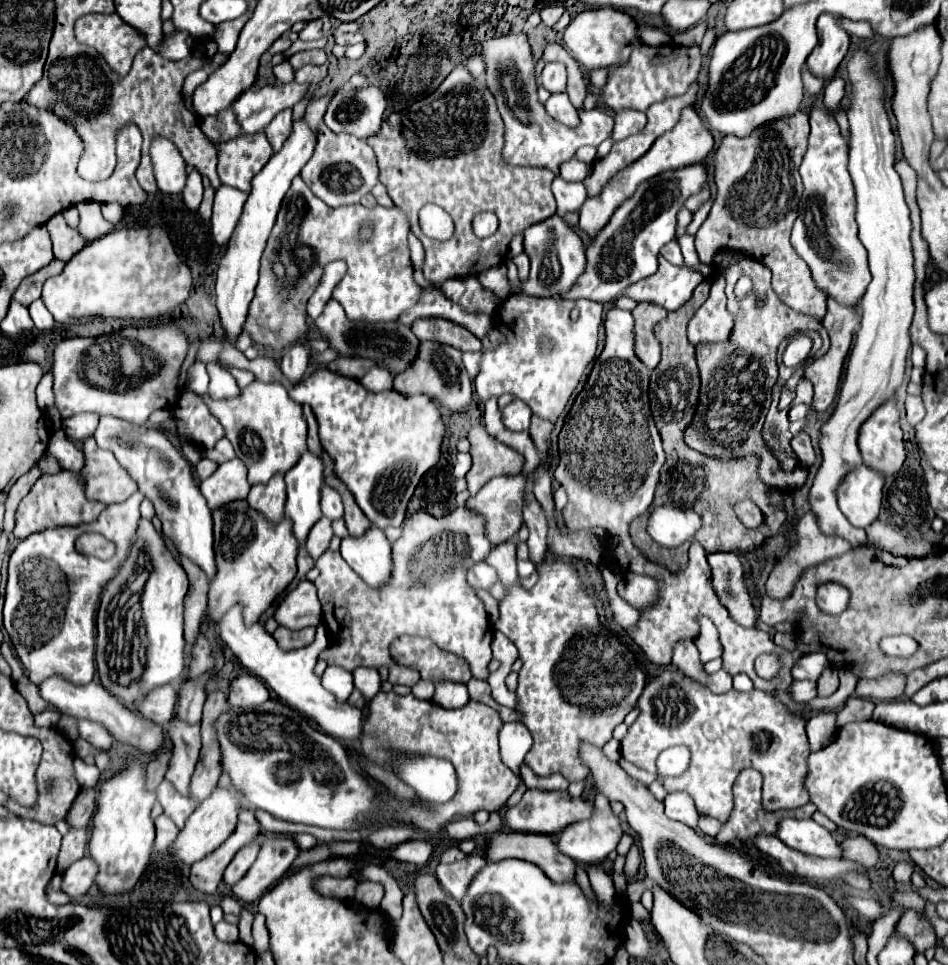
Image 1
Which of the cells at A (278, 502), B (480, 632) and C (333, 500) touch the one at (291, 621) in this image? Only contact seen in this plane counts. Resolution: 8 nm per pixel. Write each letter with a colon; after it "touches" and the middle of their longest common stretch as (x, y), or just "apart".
A: apart
B: touches (319, 601)
C: apart

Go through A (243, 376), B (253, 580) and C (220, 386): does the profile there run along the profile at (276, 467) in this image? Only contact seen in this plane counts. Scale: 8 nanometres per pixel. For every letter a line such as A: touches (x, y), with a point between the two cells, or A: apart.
A: touches (249, 384)
B: apart
C: touches (224, 398)

